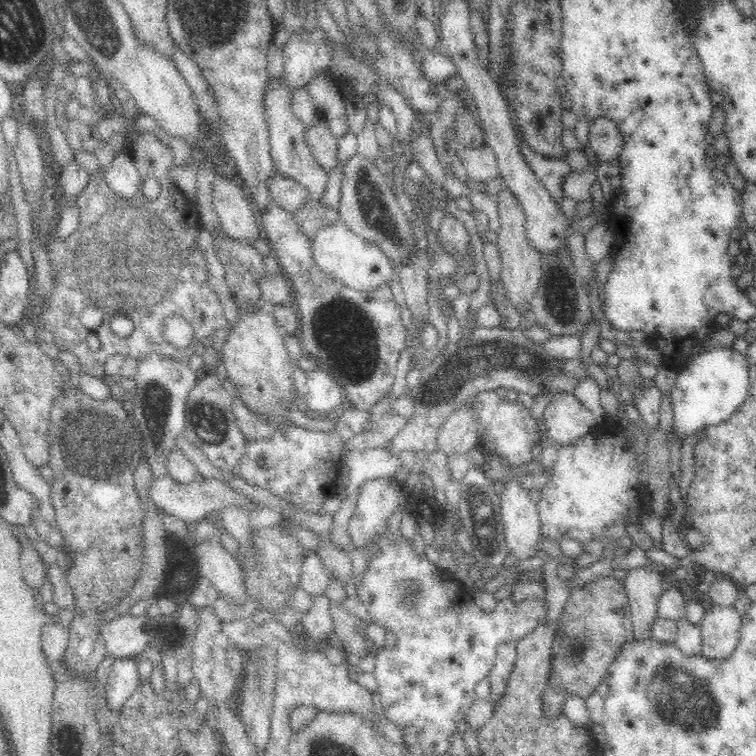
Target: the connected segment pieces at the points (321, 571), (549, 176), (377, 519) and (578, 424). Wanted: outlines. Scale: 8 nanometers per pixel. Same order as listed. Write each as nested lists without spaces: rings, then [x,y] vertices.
[[[309,551],[300,564],[299,586],[310,596],[325,595],[328,586],[329,572],[322,565],[320,557]]]
[[[520,133],[517,134],[517,141],[519,142],[521,154],[528,167],[532,169],[532,173],[536,175],[544,189],[550,193],[550,199],[556,205],[560,205],[563,198],[566,197],[563,184],[572,172],[570,165],[564,159],[548,159],[535,154],[533,150],[526,147],[526,143],[522,143]]]
[[[381,477],[366,481],[359,490],[358,504],[348,530],[351,542],[358,548],[372,545],[378,532],[388,525],[394,510],[404,502],[404,481]]]
[[[572,392],[554,393],[543,412],[544,436],[559,446],[569,445],[596,427],[592,413]]]

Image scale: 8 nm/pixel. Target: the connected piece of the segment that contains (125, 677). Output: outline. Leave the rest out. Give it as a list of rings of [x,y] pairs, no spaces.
[[[139,658],[114,659],[109,666],[106,685],[108,708],[120,711],[128,699],[137,691],[140,681]]]

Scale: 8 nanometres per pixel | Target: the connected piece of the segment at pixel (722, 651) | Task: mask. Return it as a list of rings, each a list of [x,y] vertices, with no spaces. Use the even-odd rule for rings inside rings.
[[[707,604],[704,620],[699,625],[702,635],[701,654],[708,658],[728,658],[739,639],[739,629],[742,622],[741,614],[733,607]]]

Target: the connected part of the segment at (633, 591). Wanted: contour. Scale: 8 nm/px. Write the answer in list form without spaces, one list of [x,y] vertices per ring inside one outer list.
[[[641,566],[626,570],[624,579],[625,594],[629,598],[629,608],[635,640],[650,637],[650,627],[657,618],[657,602],[662,592],[662,572]]]

